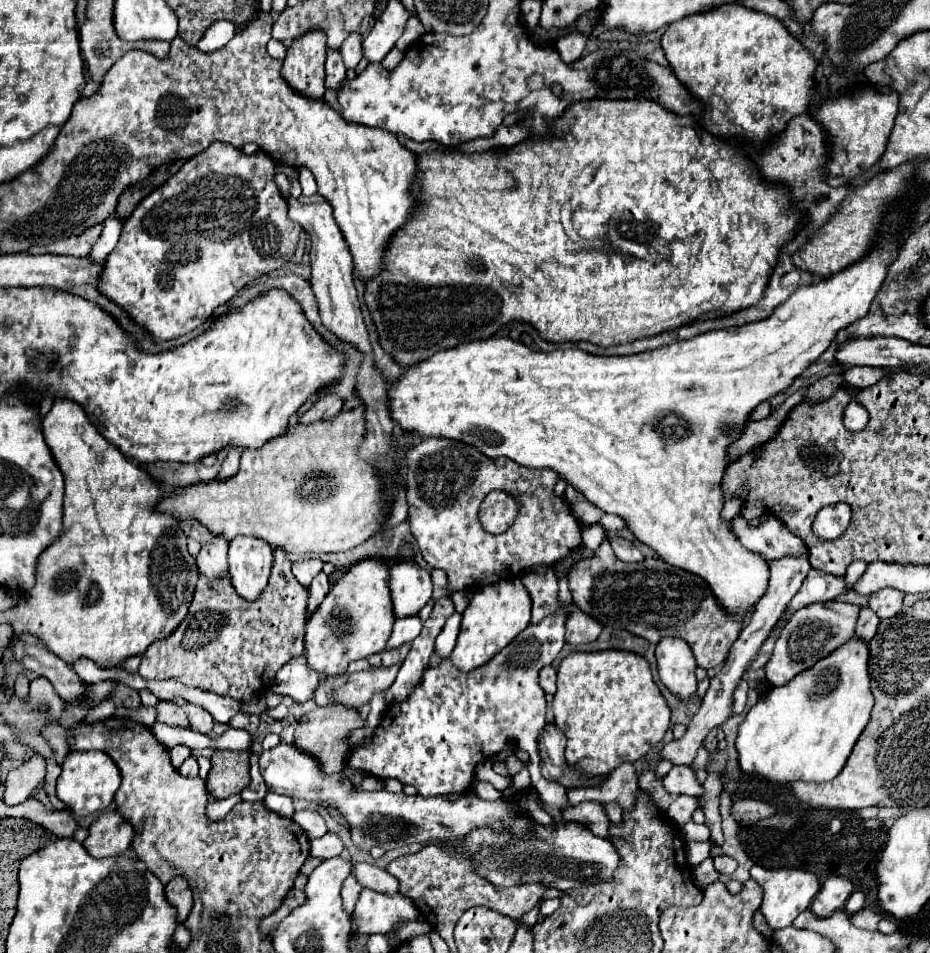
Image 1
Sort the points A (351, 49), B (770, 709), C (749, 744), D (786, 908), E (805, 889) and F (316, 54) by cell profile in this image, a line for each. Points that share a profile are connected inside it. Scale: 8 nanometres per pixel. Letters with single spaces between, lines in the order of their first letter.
A
B C
D E
F

